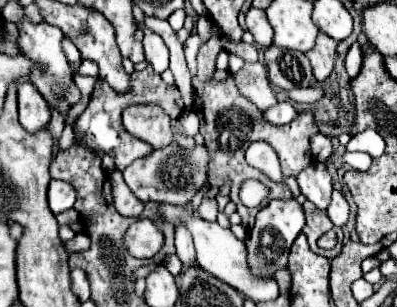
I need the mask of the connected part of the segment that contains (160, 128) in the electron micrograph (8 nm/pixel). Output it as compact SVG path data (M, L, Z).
M130 105L122 119L130 135L150 143L154 149L172 143L170 117L158 105Z

